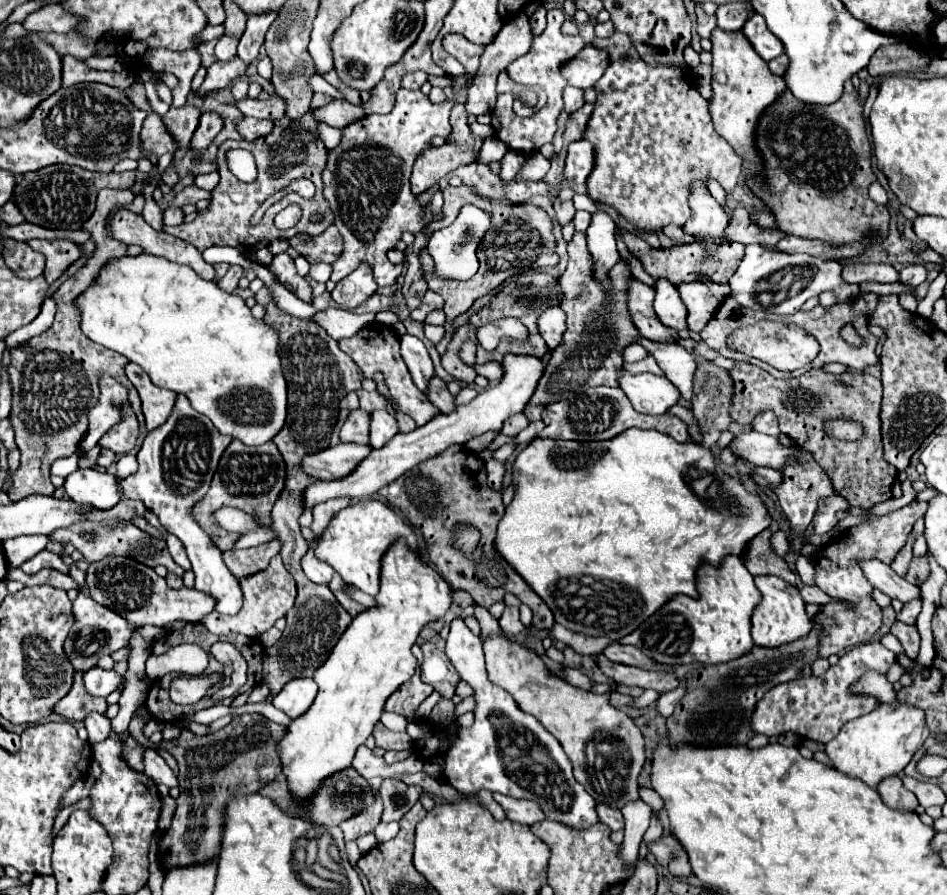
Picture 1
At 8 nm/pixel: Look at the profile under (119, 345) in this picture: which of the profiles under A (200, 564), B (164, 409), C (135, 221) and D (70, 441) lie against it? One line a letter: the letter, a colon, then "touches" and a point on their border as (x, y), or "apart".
A: touches (205, 415)
B: touches (151, 379)
C: touches (180, 264)
D: touches (78, 313)

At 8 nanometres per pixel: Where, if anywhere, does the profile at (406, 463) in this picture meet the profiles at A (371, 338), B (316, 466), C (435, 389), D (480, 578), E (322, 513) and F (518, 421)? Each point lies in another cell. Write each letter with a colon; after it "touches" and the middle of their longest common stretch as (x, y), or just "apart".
A: touches (429, 419)
B: touches (346, 474)
C: touches (448, 412)
D: touches (424, 460)
E: touches (331, 498)
F: touches (509, 417)

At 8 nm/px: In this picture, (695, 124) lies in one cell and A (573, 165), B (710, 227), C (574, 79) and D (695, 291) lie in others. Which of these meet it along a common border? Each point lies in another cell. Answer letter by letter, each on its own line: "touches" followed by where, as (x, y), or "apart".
A: touches (593, 157)
B: touches (689, 199)
C: touches (606, 64)
D: apart

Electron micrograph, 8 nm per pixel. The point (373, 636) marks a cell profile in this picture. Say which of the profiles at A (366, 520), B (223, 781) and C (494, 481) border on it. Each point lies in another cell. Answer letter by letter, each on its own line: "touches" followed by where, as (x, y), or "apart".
A: touches (382, 554)
B: touches (279, 751)
C: apart

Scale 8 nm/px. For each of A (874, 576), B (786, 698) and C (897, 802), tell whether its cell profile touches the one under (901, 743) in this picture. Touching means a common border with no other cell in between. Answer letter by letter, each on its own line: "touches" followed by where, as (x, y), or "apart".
A: apart
B: touches (852, 720)
C: touches (885, 778)

